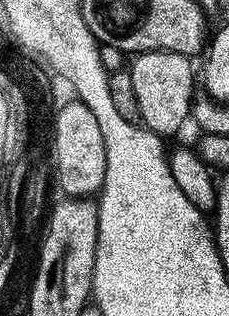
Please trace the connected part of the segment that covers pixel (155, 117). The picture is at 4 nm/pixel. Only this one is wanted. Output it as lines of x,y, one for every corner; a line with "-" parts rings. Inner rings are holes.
141,52
131,57
130,71
138,110
140,111
140,119
144,127
150,129
151,132
156,132
165,138
171,138
184,123
189,123
194,103
192,91
198,88
198,76
197,73
196,76
192,73
192,64
193,61
189,57
173,52

